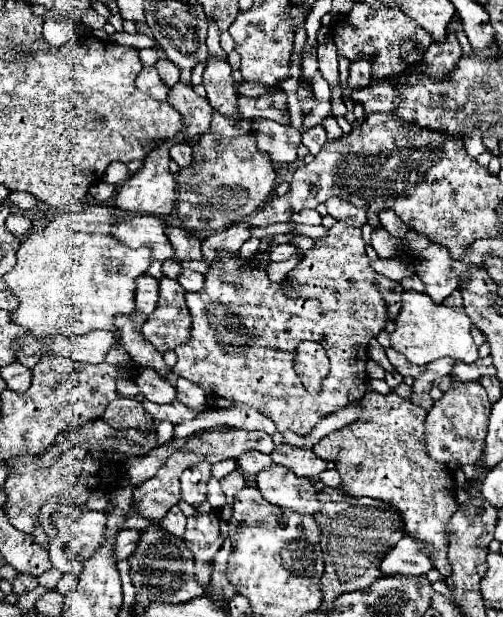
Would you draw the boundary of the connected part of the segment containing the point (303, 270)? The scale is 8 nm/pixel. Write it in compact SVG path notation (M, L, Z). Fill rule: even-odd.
M337 221L325 237L315 241L315 247L305 253L305 259L287 275L293 283L291 291L285 291L283 283L271 283L265 267L239 269L247 259L231 257L219 263L211 263L205 275L205 287L197 293L187 293L187 307L193 319L191 339L175 347L177 363L173 373L197 383L205 395L207 405L213 409L247 405L273 419L277 431L291 429L299 435L309 435L313 427L329 413L339 411L349 401L359 399L367 391L365 365L369 361L369 341L385 327L385 301L381 297L375 277L379 275L365 253L365 241L361 227L353 227L345 221ZM305 341L319 341L325 347L330 360L330 372L322 383L319 395L311 397L295 373L297 345Z

